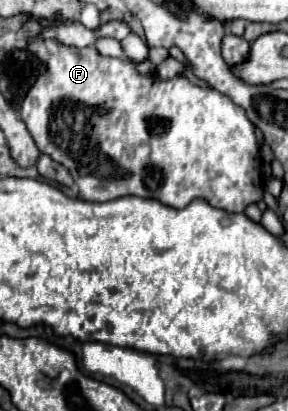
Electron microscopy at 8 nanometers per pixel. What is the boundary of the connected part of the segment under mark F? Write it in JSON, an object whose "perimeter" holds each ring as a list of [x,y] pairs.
{"perimeter":[[[36,39],[36,41],[28,43],[28,49],[48,65],[48,71],[46,71],[46,75],[36,79],[36,83],[32,85],[32,89],[24,97],[22,119],[28,127],[28,131],[32,133],[32,139],[36,141],[38,149],[42,153],[50,155],[54,161],[58,161],[58,163],[62,163],[64,167],[70,169],[70,173],[74,177],[74,183],[80,189],[80,199],[84,199],[84,201],[112,201],[112,199],[120,199],[120,197],[126,197],[126,195],[136,195],[136,197],[156,199],[156,201],[160,201],[168,207],[174,207],[174,209],[184,209],[194,199],[204,199],[212,207],[224,209],[228,213],[244,213],[248,205],[260,203],[264,199],[264,179],[262,179],[262,171],[260,171],[262,161],[260,161],[260,155],[258,155],[258,139],[254,135],[254,125],[248,121],[244,109],[234,105],[226,95],[218,93],[212,87],[208,87],[208,89],[192,87],[186,77],[174,77],[170,81],[162,81],[158,75],[152,75],[152,77],[138,75],[138,71],[134,67],[134,61],[102,57],[102,55],[98,55],[98,51],[92,45],[88,45],[84,49],[78,49],[78,47],[70,47],[70,45],[52,41],[52,39]]]}

